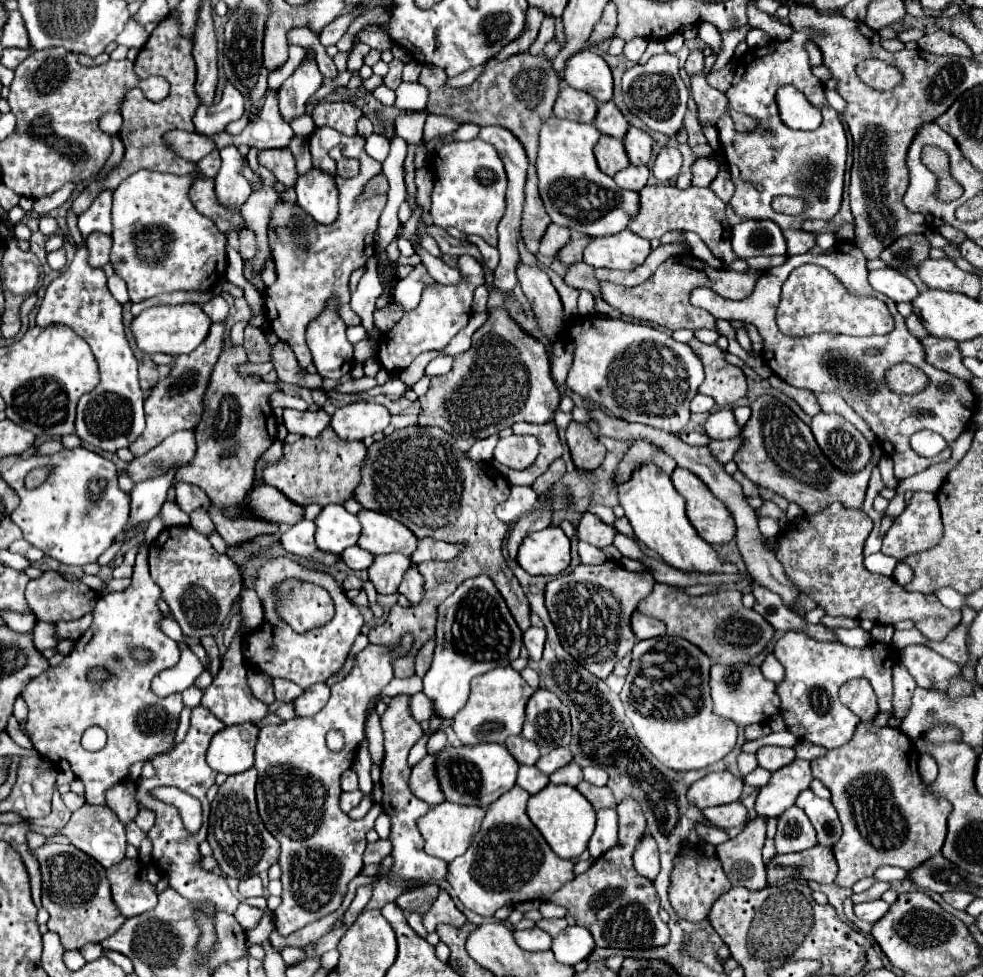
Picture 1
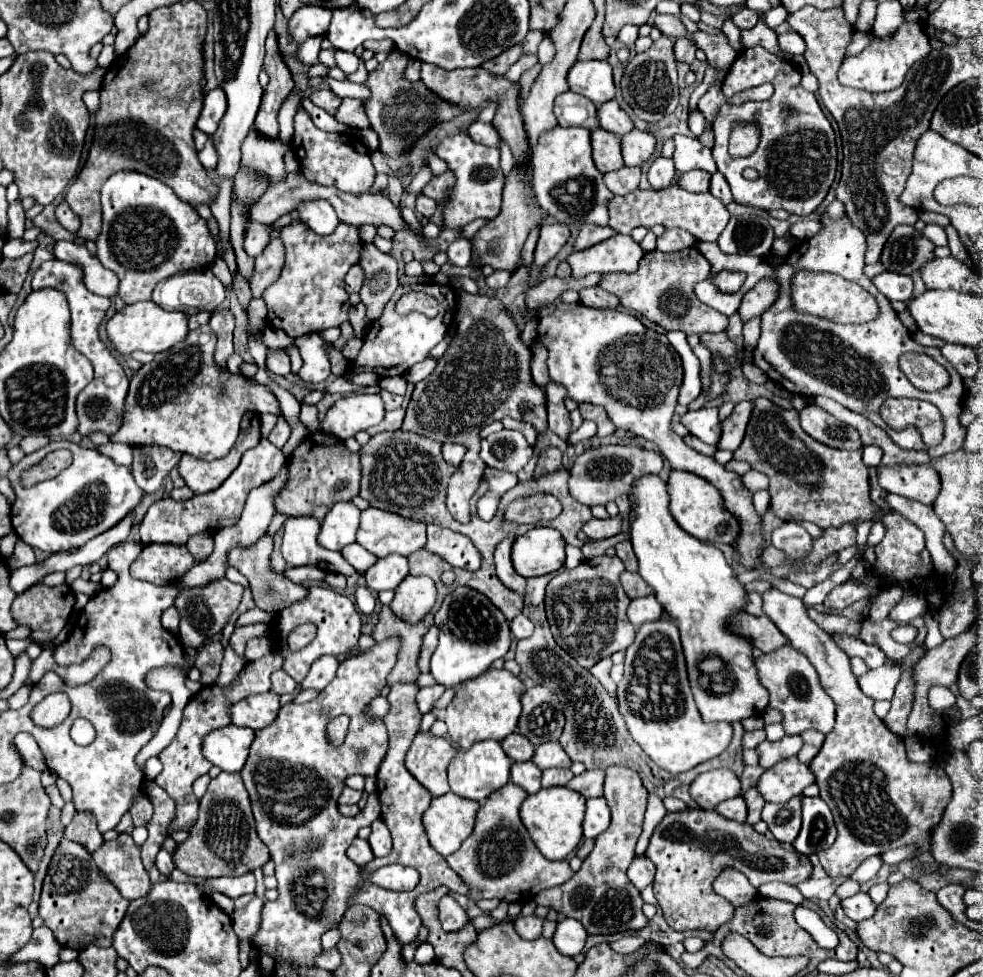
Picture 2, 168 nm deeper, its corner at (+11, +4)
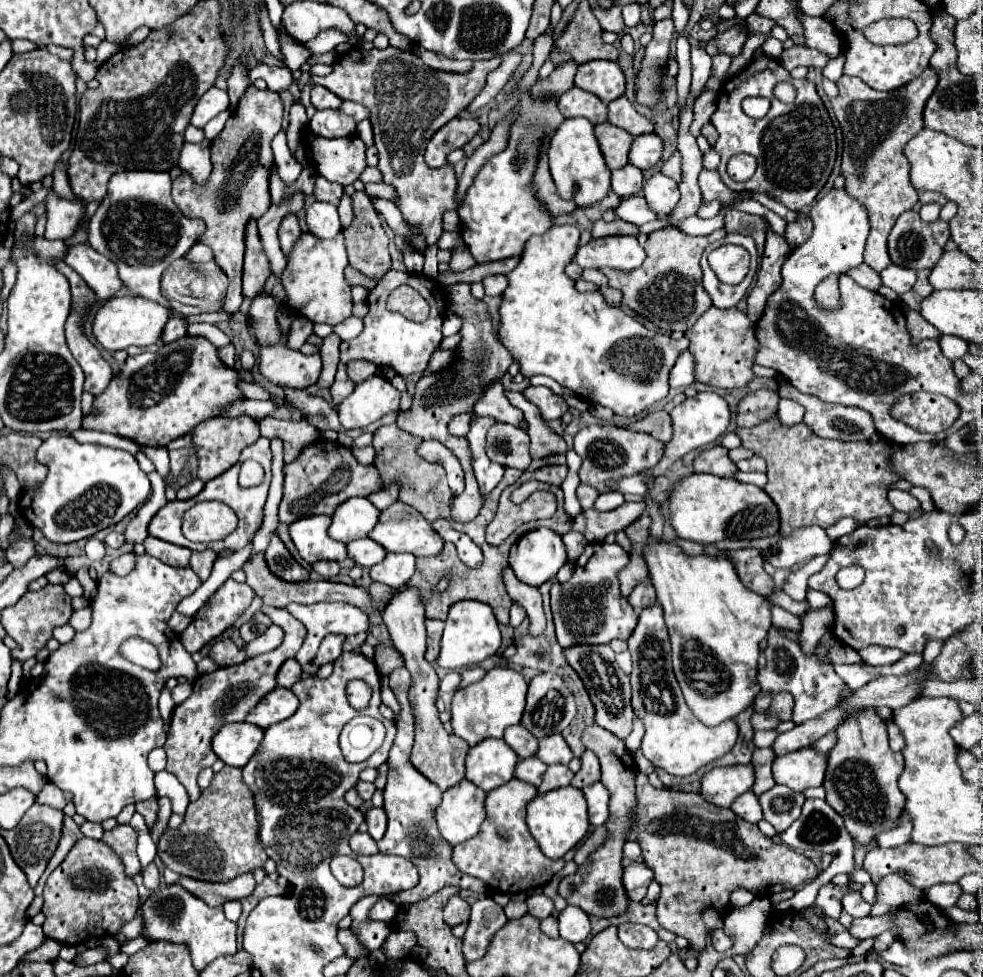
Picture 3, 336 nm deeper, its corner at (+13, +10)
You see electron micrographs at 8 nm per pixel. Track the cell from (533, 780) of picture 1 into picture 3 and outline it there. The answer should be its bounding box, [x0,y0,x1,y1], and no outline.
[515,757,547,787]

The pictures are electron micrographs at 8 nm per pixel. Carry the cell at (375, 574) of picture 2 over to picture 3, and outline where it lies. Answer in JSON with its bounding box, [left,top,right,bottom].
[371,553,415,587]

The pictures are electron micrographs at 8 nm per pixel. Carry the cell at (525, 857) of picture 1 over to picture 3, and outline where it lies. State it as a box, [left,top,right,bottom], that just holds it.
[453,779,565,895]

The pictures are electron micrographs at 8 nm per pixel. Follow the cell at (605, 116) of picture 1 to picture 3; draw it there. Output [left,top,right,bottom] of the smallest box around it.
[609,95,653,135]

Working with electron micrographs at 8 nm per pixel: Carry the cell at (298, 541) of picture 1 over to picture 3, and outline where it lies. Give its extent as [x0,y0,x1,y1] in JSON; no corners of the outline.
[289,515,347,563]

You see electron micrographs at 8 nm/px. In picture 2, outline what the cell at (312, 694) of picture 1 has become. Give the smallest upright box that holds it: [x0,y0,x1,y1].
[301,657,339,691]

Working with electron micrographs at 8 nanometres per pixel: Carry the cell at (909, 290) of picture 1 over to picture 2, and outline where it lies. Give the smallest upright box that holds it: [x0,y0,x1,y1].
[873,273,913,301]

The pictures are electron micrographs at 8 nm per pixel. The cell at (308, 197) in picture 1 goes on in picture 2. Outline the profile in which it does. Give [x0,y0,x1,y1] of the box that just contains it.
[297,199,339,235]

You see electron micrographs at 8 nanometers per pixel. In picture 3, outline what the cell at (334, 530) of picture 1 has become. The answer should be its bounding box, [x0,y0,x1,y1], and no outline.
[329,497,381,543]

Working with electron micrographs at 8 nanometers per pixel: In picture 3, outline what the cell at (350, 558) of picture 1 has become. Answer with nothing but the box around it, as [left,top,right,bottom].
[347,539,387,567]

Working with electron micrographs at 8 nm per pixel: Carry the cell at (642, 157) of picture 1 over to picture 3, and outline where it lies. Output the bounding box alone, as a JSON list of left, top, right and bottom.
[629,133,663,169]

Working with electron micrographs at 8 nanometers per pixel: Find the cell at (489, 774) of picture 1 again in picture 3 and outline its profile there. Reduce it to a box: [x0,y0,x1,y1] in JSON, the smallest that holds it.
[465,739,519,791]

